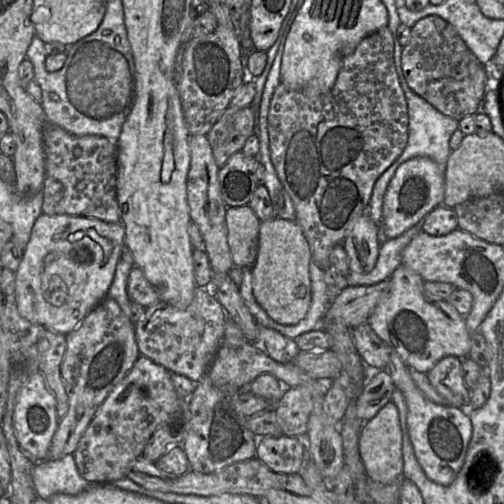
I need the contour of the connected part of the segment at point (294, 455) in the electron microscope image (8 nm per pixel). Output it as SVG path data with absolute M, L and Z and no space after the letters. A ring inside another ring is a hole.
M289 436L258 437L257 454L265 465L276 473L299 473L303 464L305 442L303 438Z

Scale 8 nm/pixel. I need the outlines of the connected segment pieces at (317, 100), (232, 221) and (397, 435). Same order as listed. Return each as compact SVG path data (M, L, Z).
M388 26L382 27L366 36L357 45L353 52L343 58L335 84L327 93L316 97L308 97L283 83L280 83L275 89L271 98L268 113L268 134L271 161L284 190L292 200L296 213L295 221L301 227L309 244L312 261L323 271L332 271L330 263L330 253L332 249L336 245L342 244L355 221L362 215L367 214L367 206L369 205L377 179L403 152L408 141L408 123L407 102L396 72L394 64L394 41Z
M248 206L226 211L227 240L235 267L251 268L257 259L261 221Z
M388 402L374 418L365 422L359 436L359 453L369 478L382 484L403 479L402 431L397 406Z

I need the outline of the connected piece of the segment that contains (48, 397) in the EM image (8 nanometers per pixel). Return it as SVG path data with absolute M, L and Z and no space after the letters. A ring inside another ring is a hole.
M38 371L22 388L14 409L14 429L21 451L35 462L46 460L59 422L56 398L48 388L43 373Z

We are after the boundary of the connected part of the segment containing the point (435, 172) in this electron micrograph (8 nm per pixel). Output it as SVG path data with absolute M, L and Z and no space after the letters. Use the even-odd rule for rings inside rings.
M418 156L403 162L390 180L384 195L381 223L387 239L399 237L433 209L443 205L444 195L445 174L432 159Z

